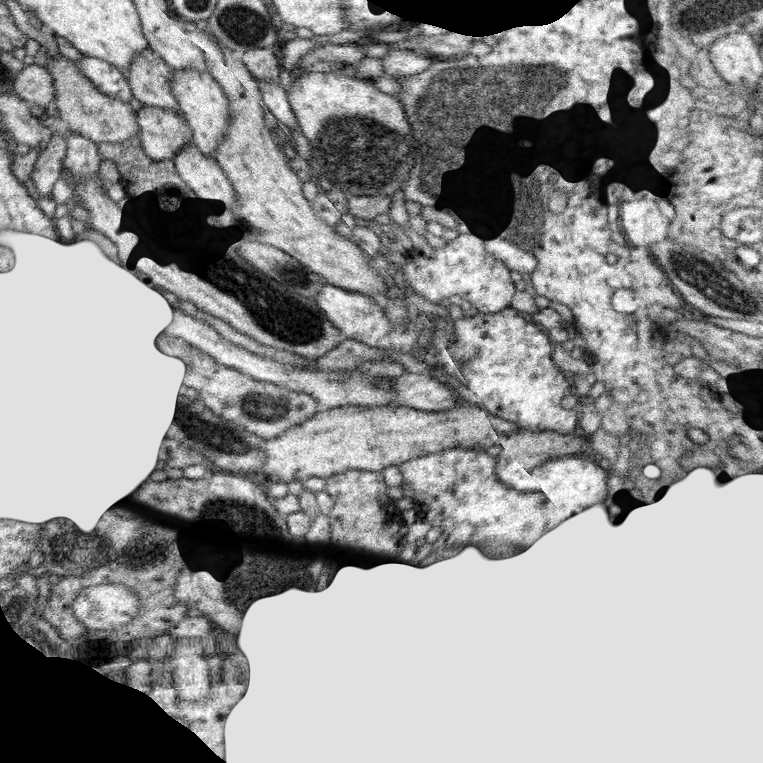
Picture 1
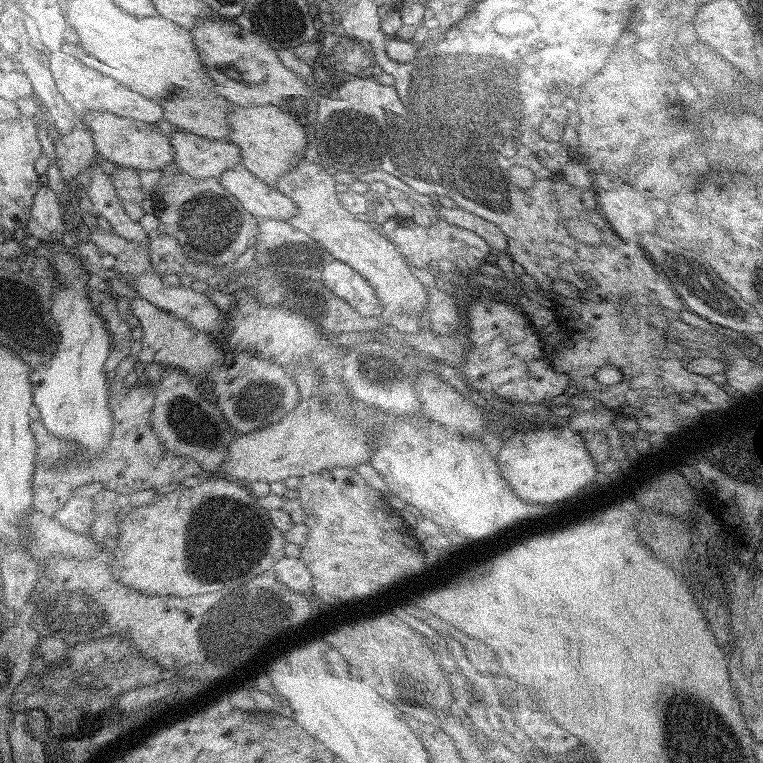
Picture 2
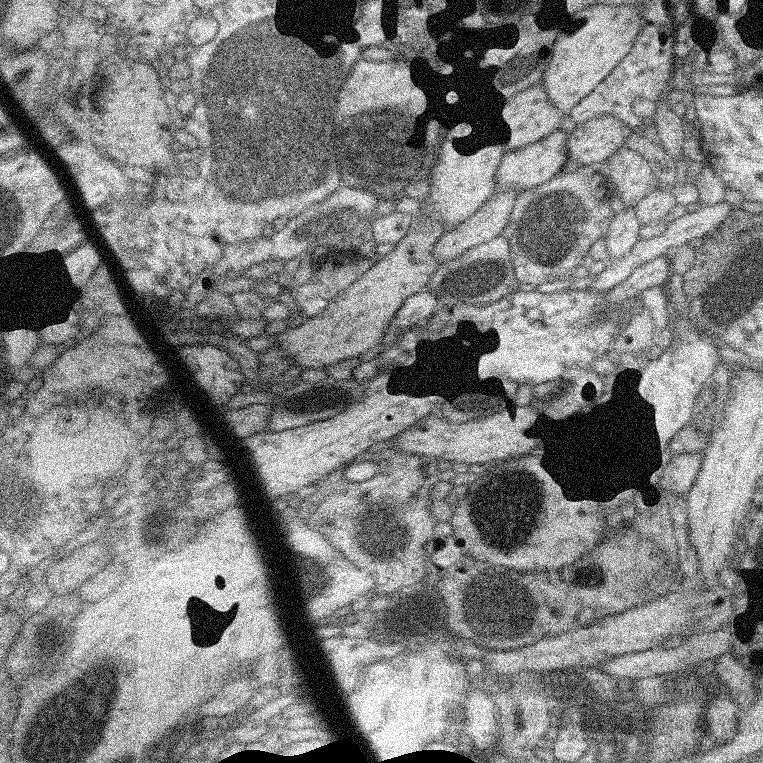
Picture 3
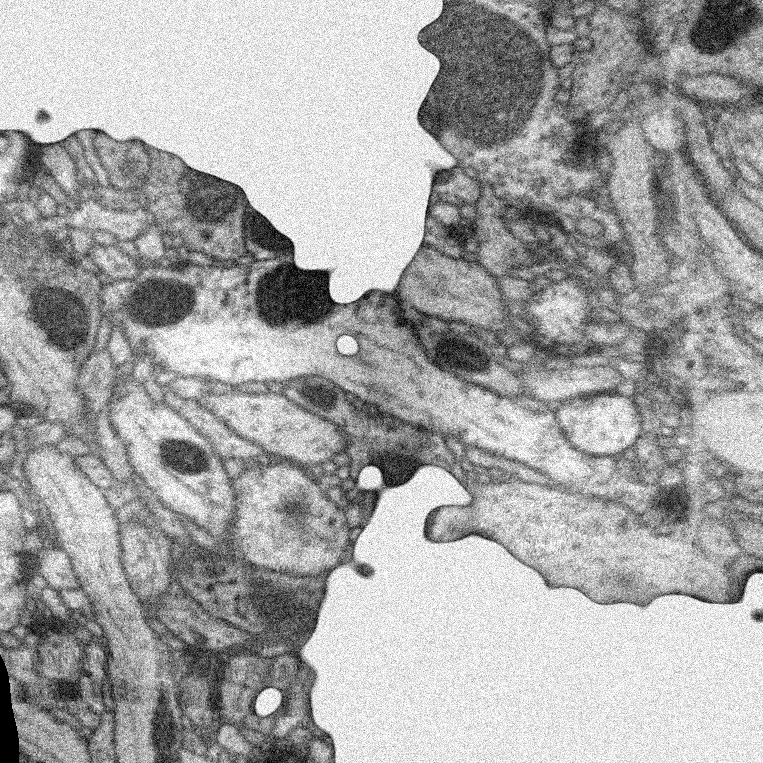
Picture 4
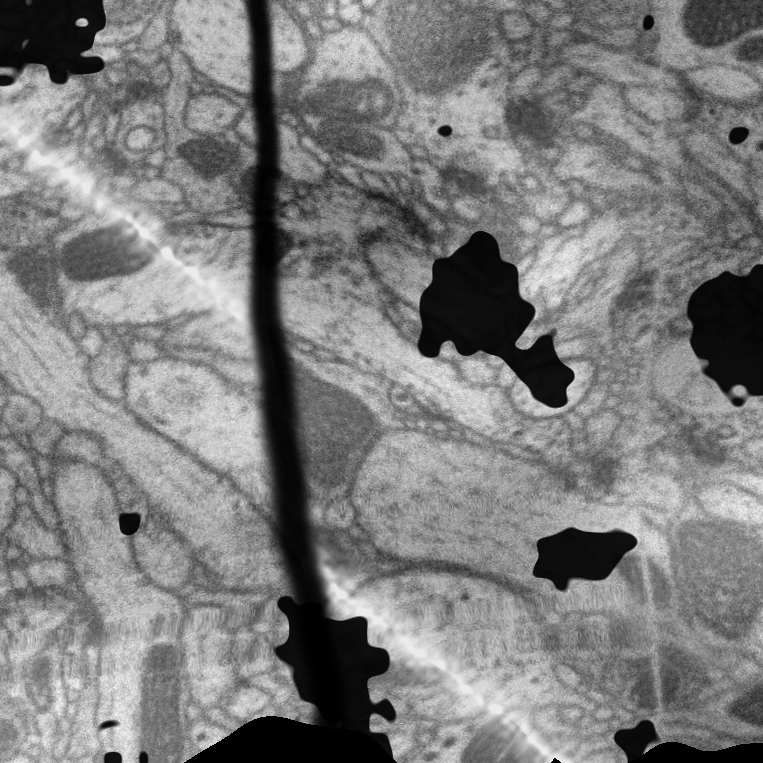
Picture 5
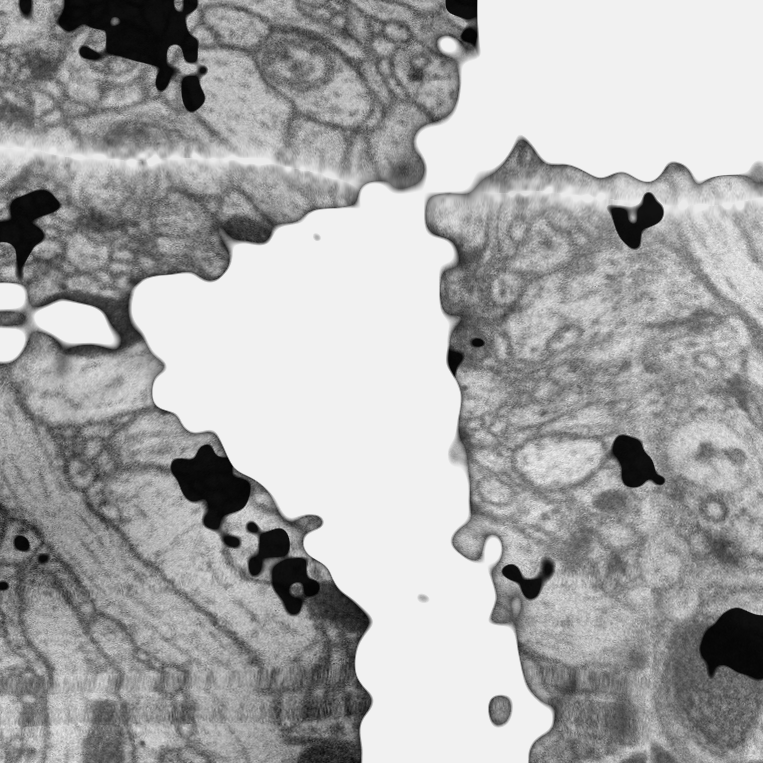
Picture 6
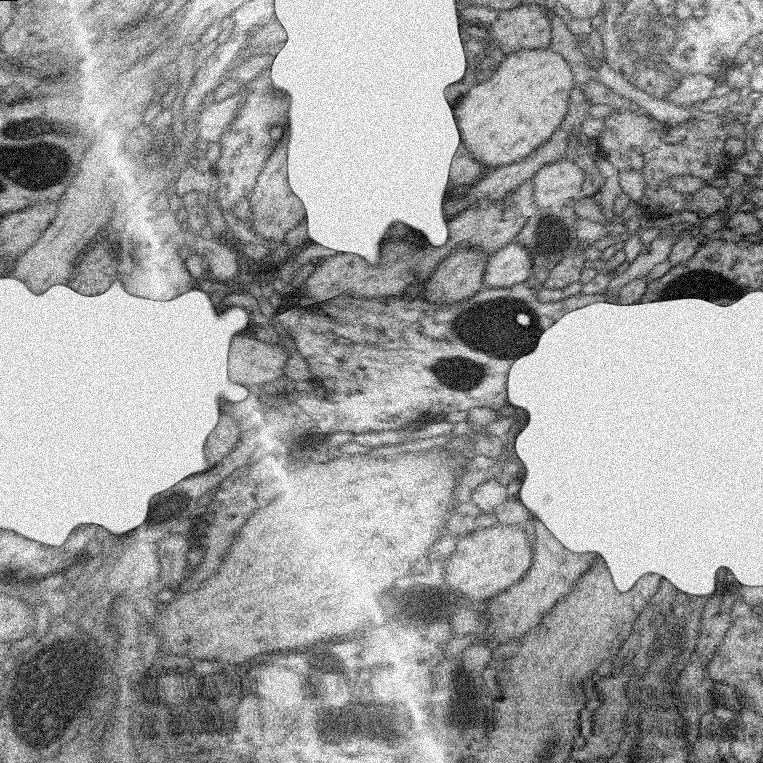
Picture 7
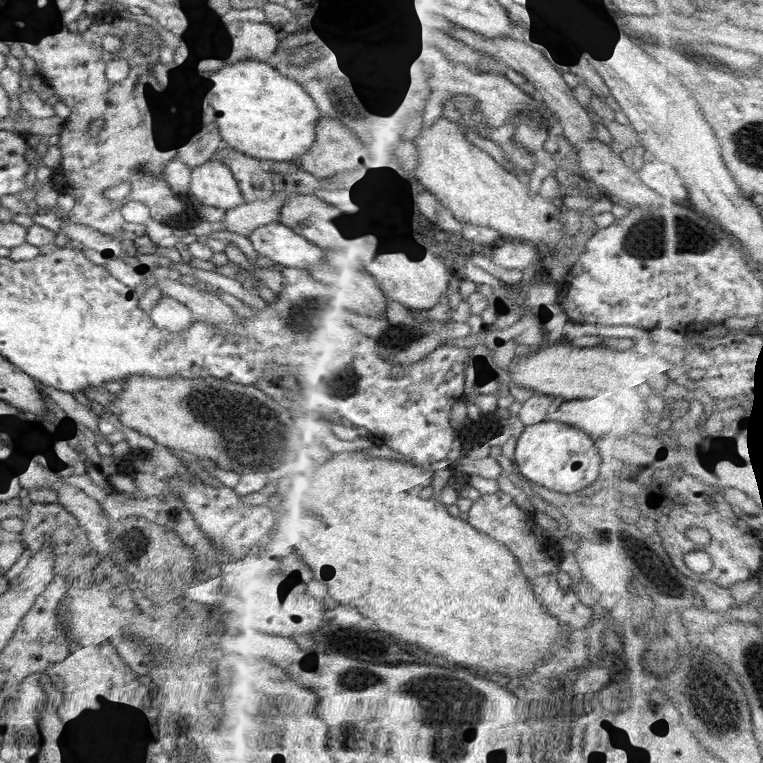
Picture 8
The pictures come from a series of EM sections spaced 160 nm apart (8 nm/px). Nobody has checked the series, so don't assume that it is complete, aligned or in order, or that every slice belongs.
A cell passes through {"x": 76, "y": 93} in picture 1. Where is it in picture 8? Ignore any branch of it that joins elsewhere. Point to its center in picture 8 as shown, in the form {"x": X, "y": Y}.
{"x": 210, "y": 183}

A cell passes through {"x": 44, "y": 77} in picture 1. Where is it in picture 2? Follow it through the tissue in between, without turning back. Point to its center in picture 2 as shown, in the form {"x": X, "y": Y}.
{"x": 11, "y": 86}

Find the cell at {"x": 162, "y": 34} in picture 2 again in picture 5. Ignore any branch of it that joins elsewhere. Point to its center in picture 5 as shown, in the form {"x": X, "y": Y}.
{"x": 214, "y": 33}

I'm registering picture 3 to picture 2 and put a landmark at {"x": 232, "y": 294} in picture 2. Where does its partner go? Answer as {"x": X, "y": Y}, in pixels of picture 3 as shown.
{"x": 525, "y": 306}

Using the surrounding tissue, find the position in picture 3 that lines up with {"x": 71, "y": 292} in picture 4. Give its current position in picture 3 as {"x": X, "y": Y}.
{"x": 712, "y": 283}

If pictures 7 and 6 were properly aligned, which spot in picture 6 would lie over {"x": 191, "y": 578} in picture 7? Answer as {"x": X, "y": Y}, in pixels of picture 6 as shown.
{"x": 590, "y": 577}

